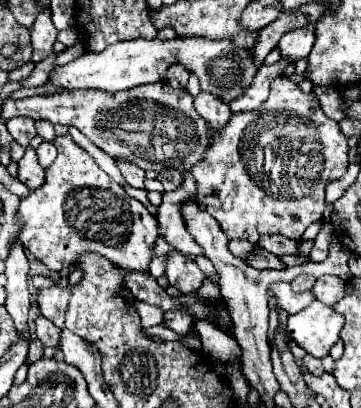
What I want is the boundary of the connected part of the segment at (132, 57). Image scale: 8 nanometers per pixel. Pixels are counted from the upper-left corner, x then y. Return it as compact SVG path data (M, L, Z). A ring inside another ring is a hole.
M175 36L173 40L125 40L107 46L103 52L87 52L81 58L69 62L63 68L57 68L49 74L49 82L63 90L79 90L79 88L99 88L105 92L129 90L143 84L155 84L165 78L169 66L181 64L187 72L199 78L201 90L209 92L217 98L223 98L225 104L231 104L235 98L241 98L251 86L255 74L259 72L259 64L251 58L249 48L237 48L233 40L221 38L201 38L201 36Z

